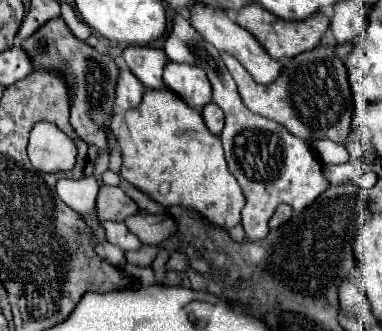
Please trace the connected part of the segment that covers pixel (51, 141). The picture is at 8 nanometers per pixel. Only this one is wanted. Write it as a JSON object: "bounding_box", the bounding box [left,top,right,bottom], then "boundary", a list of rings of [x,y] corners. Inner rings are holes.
{"bounding_box":[28,121,76,173],"boundary":[[[40,121],[30,133],[28,157],[34,169],[42,173],[72,171],[76,165],[76,145],[54,123]]]}

